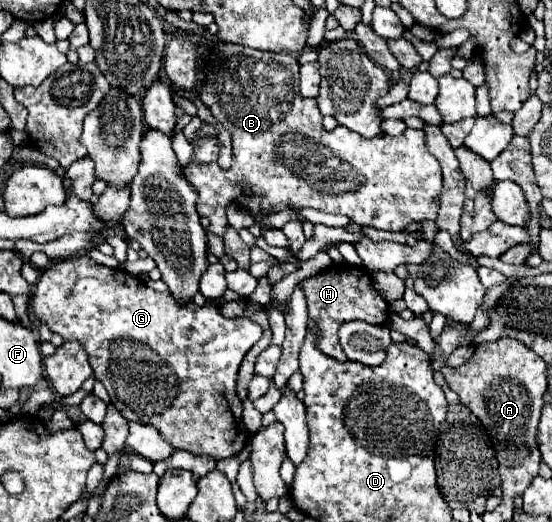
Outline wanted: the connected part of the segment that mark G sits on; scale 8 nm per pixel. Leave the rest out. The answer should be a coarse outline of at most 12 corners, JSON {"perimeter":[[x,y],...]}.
{"perimeter":[[87,255],[31,307],[127,421],[217,461],[263,335]]}

